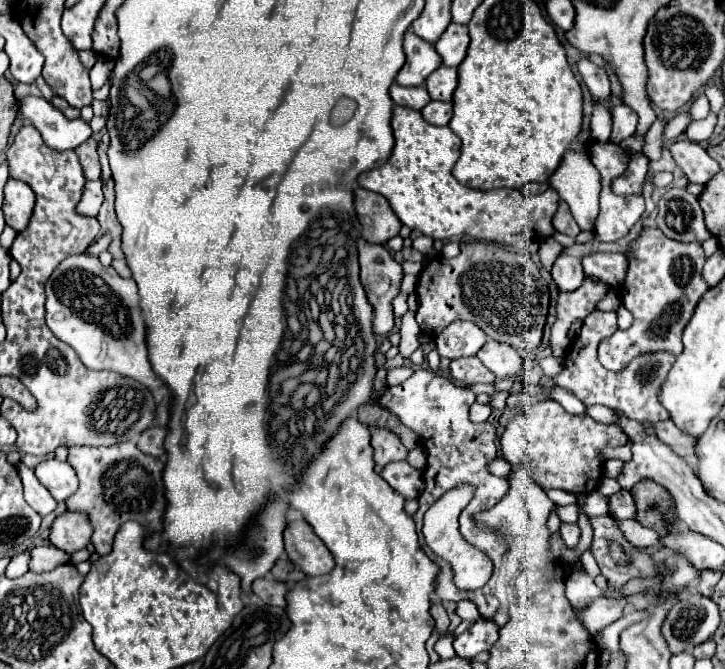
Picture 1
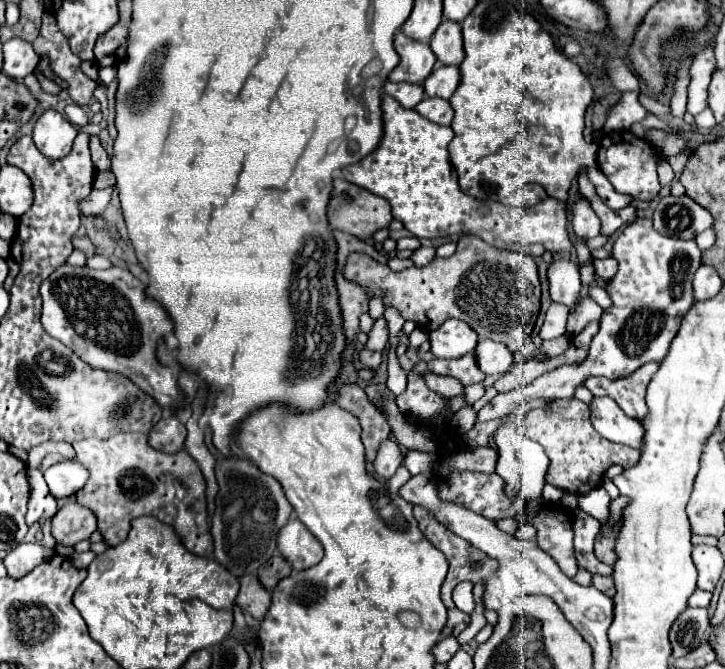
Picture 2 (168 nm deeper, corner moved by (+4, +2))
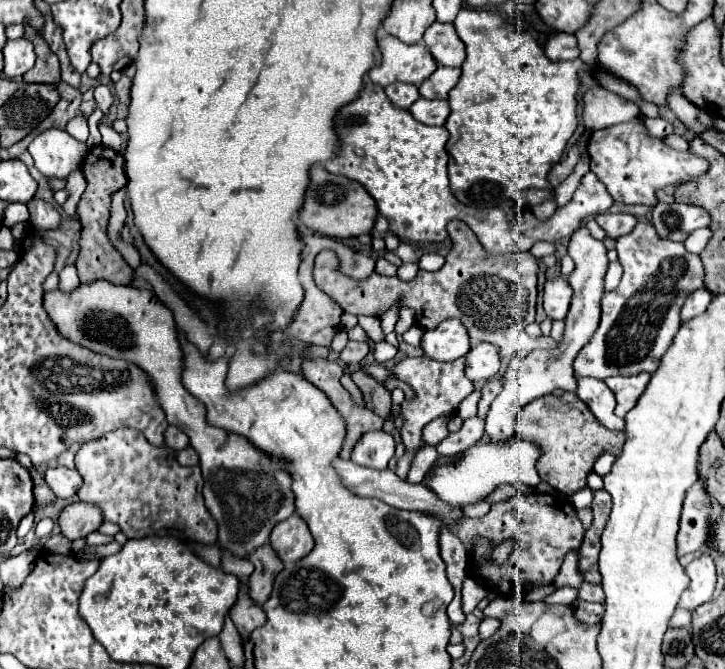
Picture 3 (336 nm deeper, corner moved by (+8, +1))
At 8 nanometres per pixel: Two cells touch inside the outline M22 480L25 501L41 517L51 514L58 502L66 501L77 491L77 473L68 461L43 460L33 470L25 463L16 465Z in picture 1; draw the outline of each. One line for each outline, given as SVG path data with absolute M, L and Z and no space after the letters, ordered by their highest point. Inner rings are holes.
M46 459L36 466L34 472L39 482L46 490L49 490L57 503L66 501L79 486L77 473L68 461Z
M19 463L16 467L22 480L25 501L41 517L51 514L57 508L57 500L53 499L49 490L46 490L39 482L33 469L28 468L25 463Z

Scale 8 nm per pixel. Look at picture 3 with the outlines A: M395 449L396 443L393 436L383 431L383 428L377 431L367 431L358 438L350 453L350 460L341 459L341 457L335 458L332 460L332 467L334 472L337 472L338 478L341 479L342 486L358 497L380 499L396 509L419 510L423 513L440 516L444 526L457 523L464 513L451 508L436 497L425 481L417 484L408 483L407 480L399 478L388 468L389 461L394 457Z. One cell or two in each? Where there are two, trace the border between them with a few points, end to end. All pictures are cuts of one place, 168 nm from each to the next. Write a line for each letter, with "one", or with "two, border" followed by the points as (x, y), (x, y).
A: two, border (350, 460), (362, 466), (378, 469), (387, 468)

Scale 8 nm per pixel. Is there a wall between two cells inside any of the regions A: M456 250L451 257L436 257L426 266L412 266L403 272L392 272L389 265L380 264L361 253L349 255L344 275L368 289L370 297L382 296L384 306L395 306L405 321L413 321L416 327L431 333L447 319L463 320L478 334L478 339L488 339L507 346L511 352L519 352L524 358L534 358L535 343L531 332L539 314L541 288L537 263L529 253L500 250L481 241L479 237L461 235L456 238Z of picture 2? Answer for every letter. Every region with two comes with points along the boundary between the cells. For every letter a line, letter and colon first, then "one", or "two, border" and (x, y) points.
A: one

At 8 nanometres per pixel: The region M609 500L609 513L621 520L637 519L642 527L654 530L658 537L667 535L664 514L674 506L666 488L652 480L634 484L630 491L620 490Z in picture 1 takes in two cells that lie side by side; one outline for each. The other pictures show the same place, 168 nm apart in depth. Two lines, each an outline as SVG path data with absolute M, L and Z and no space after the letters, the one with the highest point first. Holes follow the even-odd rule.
M642 480L630 490L636 506L636 519L642 527L654 530L658 537L667 535L664 514L674 506L666 488L652 480Z
M620 490L613 494L609 500L609 513L621 520L636 519L636 506L630 491Z

